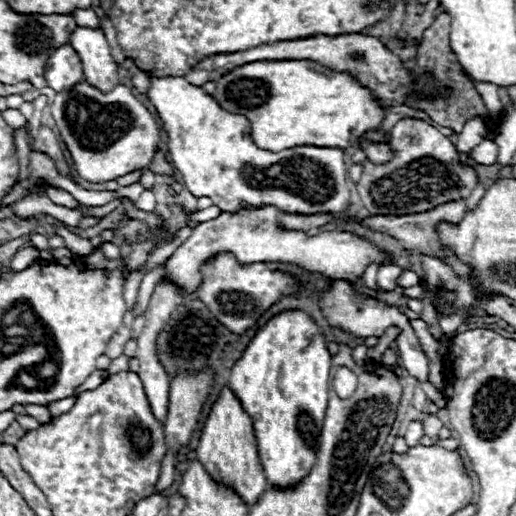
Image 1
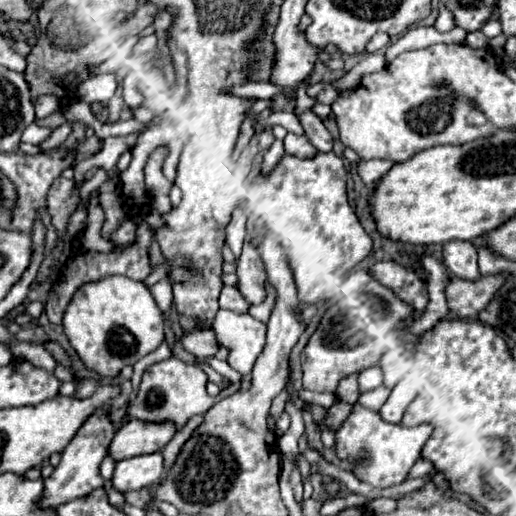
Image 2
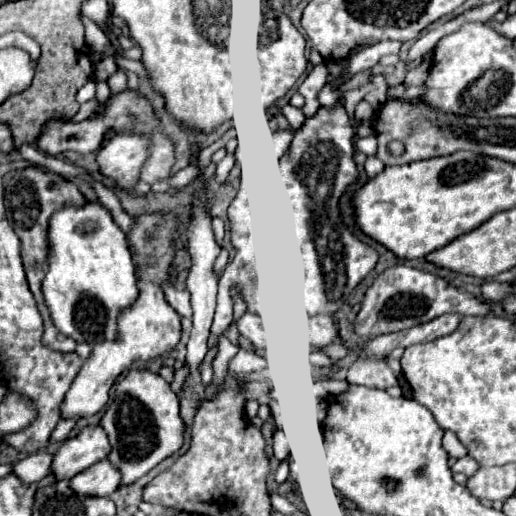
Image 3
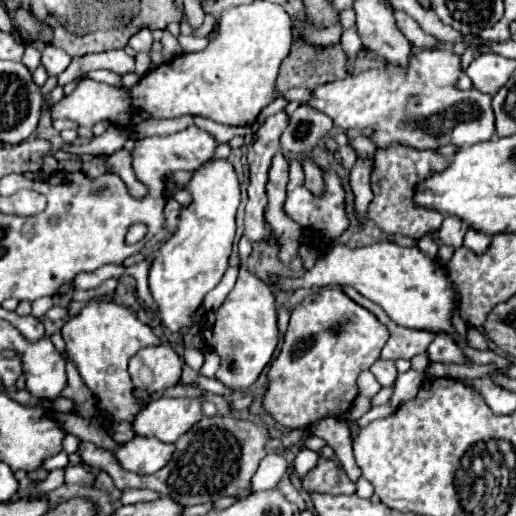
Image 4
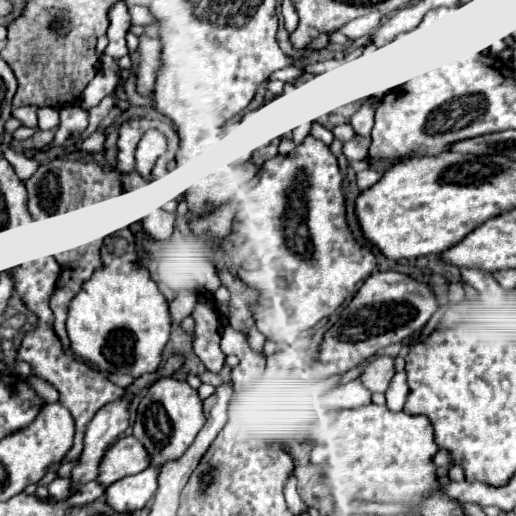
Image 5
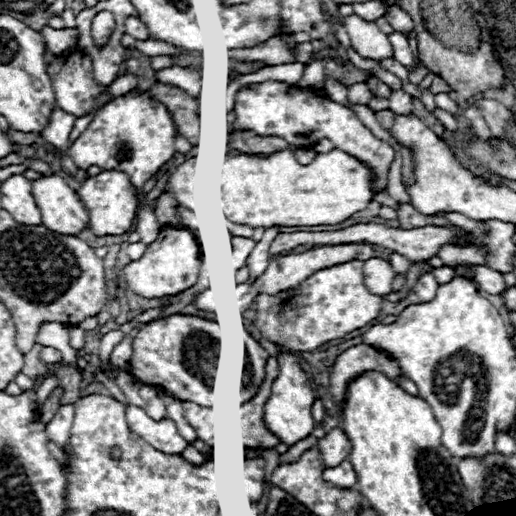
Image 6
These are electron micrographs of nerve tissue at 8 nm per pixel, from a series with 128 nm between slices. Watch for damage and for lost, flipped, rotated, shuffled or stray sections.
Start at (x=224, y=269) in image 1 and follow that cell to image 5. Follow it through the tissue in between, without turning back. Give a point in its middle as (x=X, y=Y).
(x=298, y=227)

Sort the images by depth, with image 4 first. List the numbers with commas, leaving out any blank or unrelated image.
4, 6, 2, 5, 3, 1

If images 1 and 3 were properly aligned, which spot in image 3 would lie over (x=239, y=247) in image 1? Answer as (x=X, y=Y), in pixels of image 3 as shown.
(x=231, y=281)

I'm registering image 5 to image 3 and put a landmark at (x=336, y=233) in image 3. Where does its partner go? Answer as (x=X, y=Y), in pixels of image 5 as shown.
(x=316, y=246)

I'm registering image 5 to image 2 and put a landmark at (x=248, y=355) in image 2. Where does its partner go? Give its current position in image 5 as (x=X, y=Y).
(x=252, y=370)

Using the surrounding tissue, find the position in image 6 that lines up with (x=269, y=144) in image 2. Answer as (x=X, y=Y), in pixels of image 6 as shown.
(x=378, y=241)

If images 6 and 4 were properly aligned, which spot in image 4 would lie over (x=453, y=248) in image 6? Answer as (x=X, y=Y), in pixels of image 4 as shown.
(x=299, y=83)

